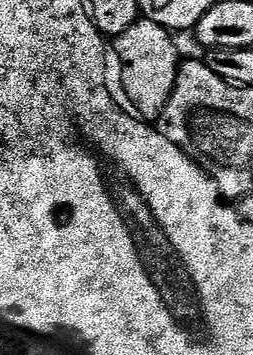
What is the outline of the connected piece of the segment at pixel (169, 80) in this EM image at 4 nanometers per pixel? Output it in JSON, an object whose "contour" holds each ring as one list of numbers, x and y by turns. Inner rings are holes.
{"contour":[[140,18,129,25,119,37,119,52,123,56,127,92,132,92,138,107,141,107,143,112,146,112,148,116,153,116,153,110,145,110,145,108,155,108,155,110,159,108,161,100,159,100,159,94,155,94,157,90,167,92,167,88,169,88,169,94,173,94,173,86,179,73,181,55,179,56,174,42,171,41,172,33,152,20],[147,96,151,100,147,100]]}

